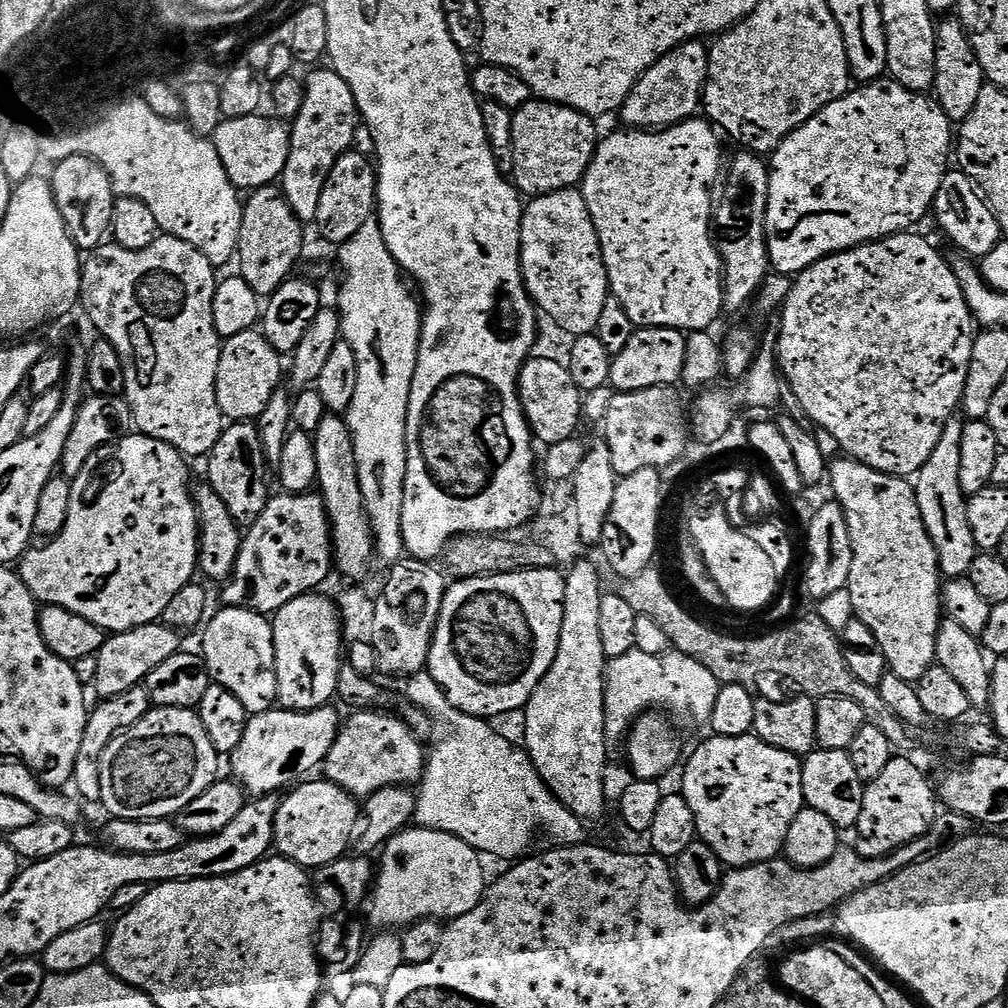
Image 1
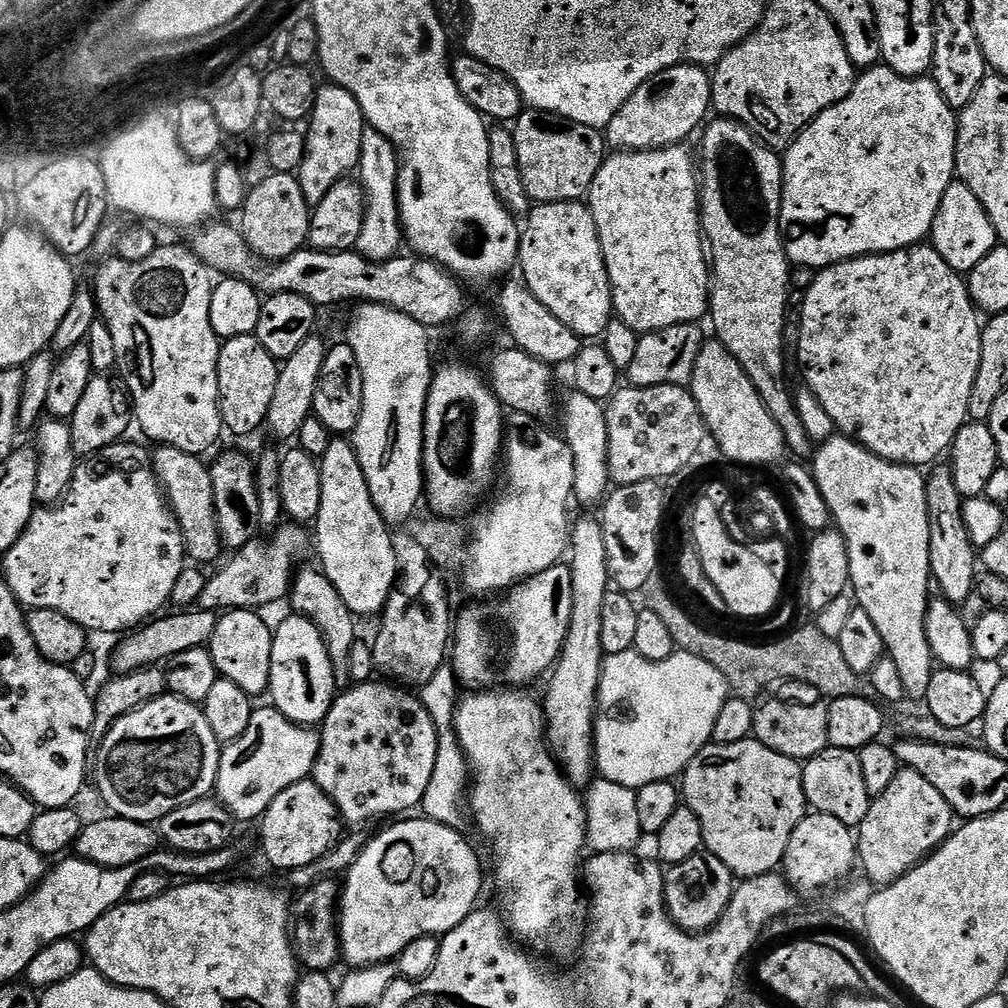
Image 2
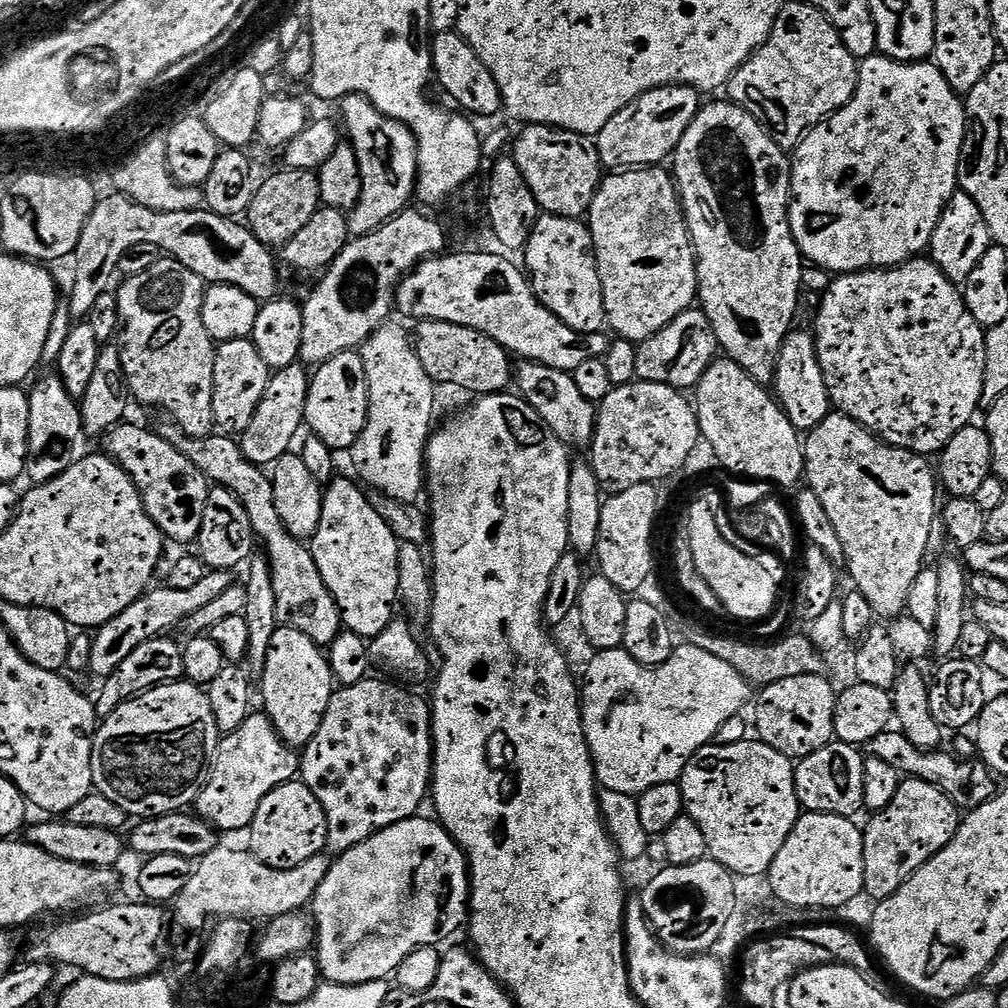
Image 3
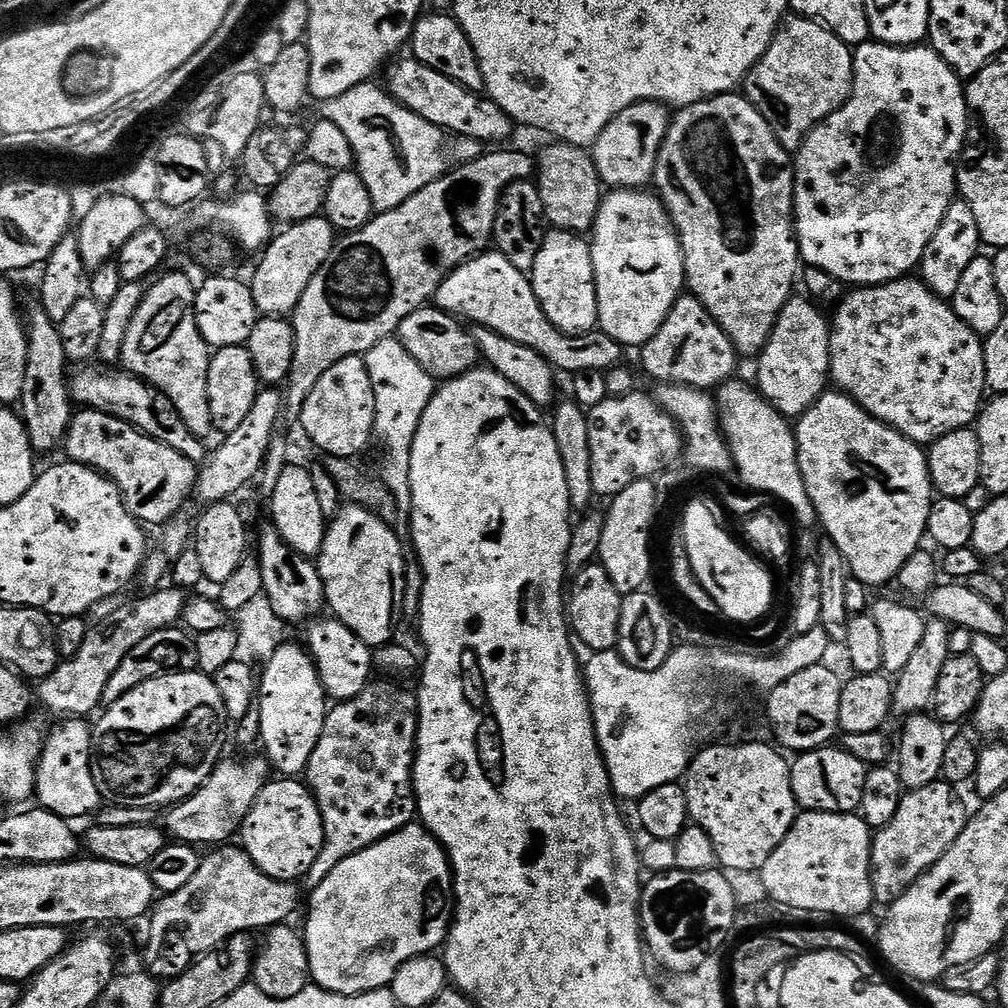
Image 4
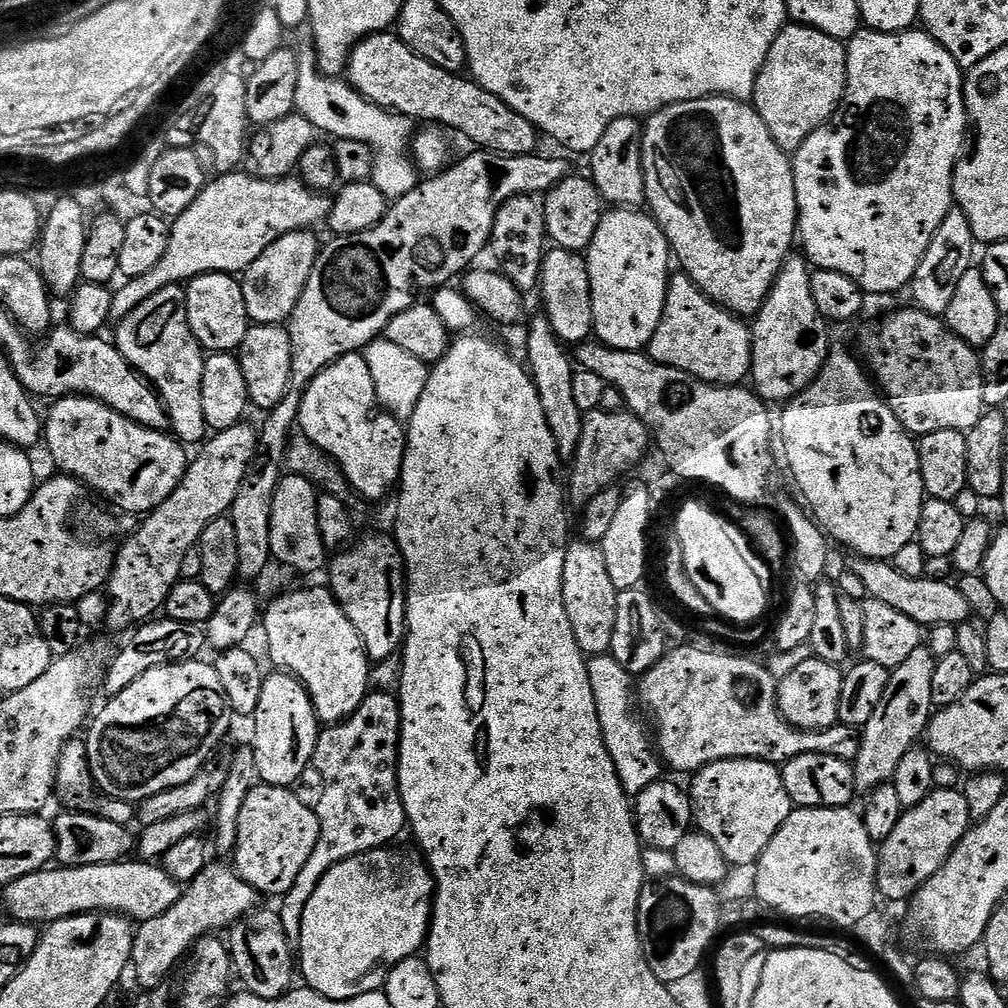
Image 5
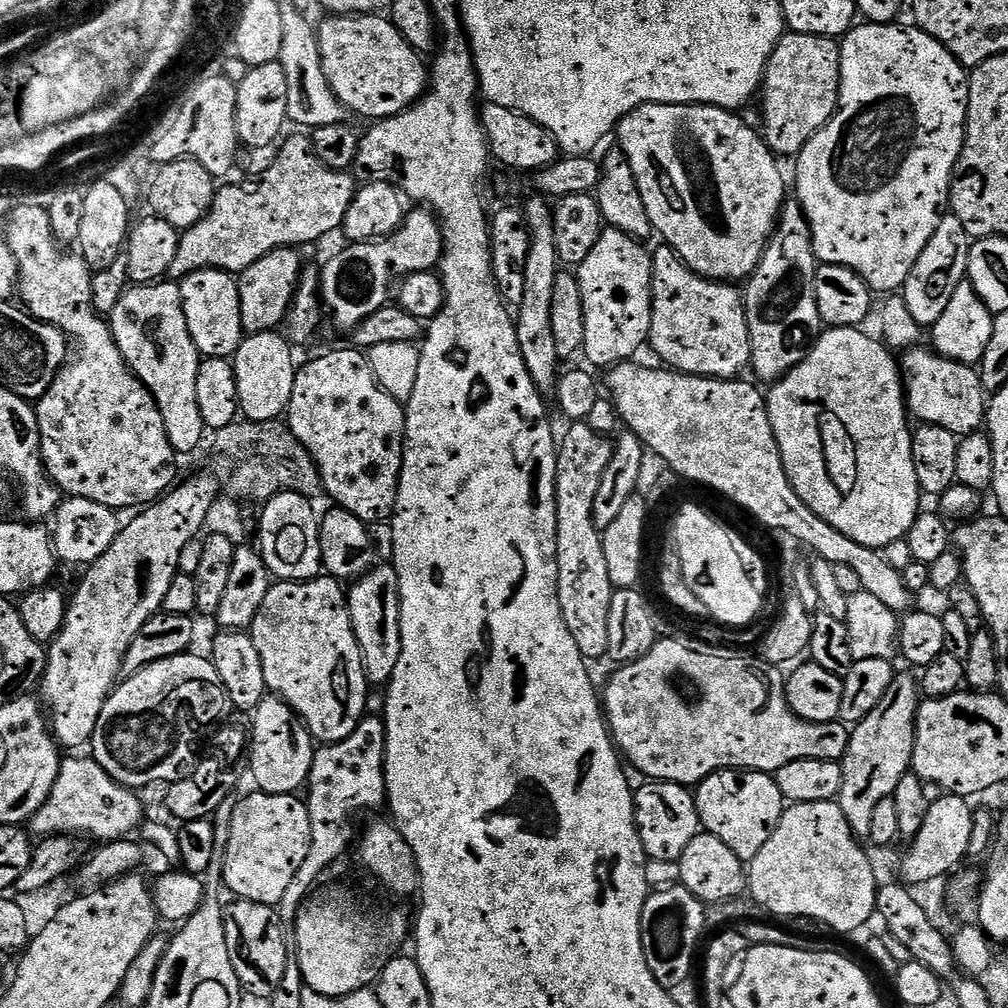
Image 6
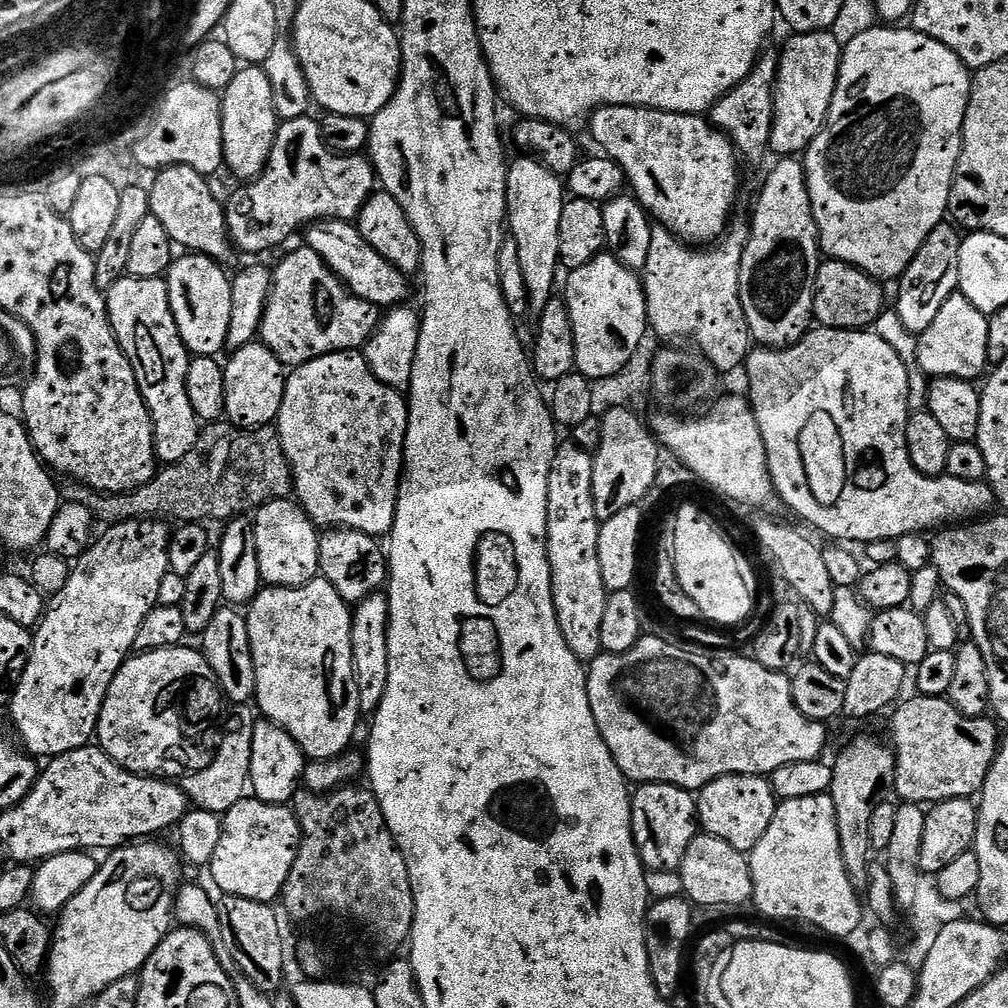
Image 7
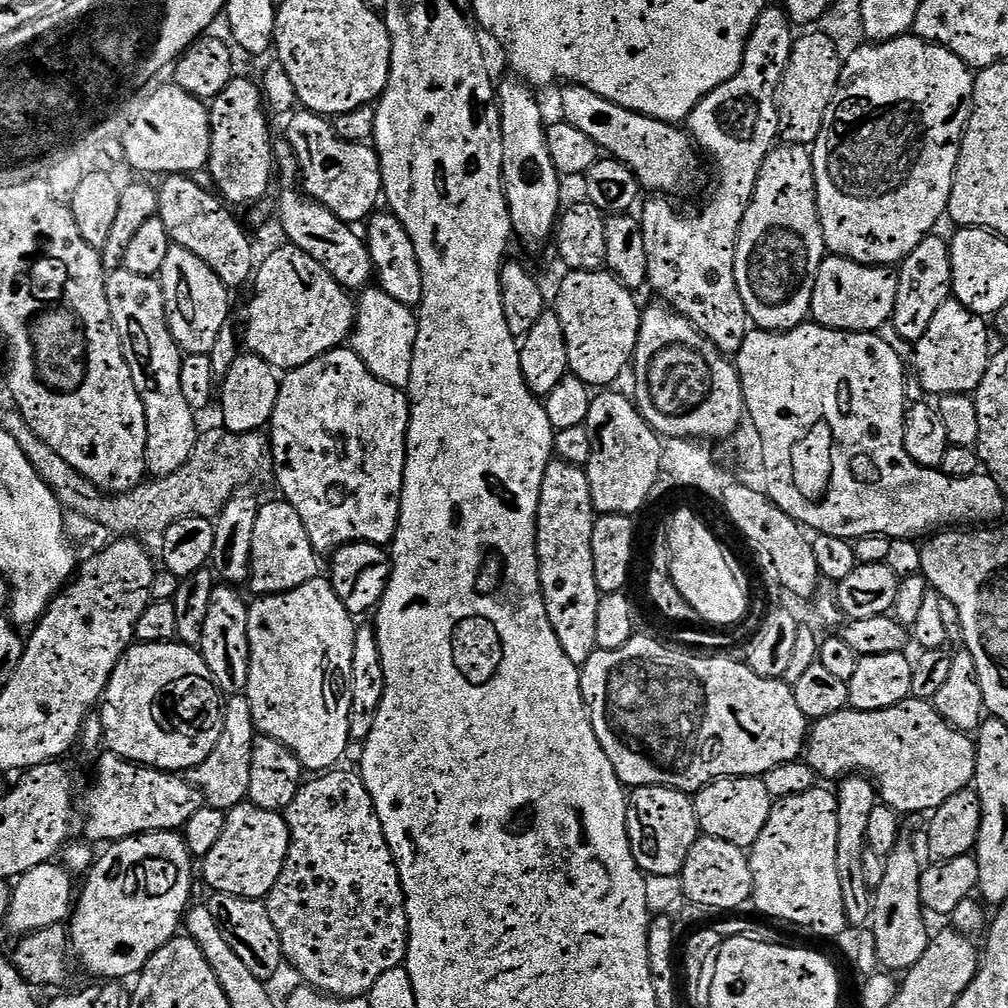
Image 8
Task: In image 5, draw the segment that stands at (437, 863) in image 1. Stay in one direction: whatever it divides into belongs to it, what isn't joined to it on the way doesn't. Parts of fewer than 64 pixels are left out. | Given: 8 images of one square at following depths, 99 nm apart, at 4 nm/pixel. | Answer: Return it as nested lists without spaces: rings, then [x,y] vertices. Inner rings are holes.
[[[396,847],[375,848],[372,852],[364,852],[360,856],[338,862],[338,866],[331,868],[322,878],[322,882],[318,882],[318,890],[314,890],[314,894],[310,894],[310,902],[306,902],[306,910],[302,914],[300,923],[298,972],[301,977],[304,975],[303,983],[313,992],[322,994],[331,1000],[349,1000],[358,998],[362,994],[379,992],[383,989],[384,983],[388,981],[390,970],[394,970],[394,966],[398,966],[398,962],[417,955],[425,947],[428,930],[432,927],[432,906],[436,894],[436,882],[432,879],[432,869],[428,867],[427,860],[419,851],[403,852],[402,849]]]

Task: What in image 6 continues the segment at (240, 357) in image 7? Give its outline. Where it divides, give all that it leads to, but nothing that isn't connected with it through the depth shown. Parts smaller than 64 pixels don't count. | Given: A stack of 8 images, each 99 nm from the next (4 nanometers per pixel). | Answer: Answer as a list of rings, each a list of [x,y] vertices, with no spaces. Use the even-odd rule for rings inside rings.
[[[275,330],[245,335],[231,361],[238,382],[240,416],[245,421],[257,424],[281,419],[287,413],[288,403],[294,394],[298,363],[292,357],[293,345],[279,334]]]

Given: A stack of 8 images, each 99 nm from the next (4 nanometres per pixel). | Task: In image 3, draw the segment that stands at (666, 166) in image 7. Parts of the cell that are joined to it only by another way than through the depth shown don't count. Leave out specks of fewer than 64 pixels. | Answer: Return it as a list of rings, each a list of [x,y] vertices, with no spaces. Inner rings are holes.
[[[721,98],[713,104],[705,103],[691,117],[688,125],[683,125],[680,139],[676,141],[671,153],[672,168],[670,175],[676,186],[676,194],[682,209],[682,219],[688,228],[688,236],[692,240],[692,250],[696,259],[696,291],[698,293],[699,307],[706,314],[710,326],[716,335],[719,351],[727,359],[734,361],[754,382],[768,386],[771,385],[776,373],[776,358],[780,353],[780,346],[789,332],[793,331],[792,315],[796,312],[796,303],[802,293],[802,257],[798,246],[792,237],[788,225],[788,201],[792,190],[792,166],[790,156],[785,149],[774,142],[772,135],[755,120],[749,112],[742,110],[737,104]]]

